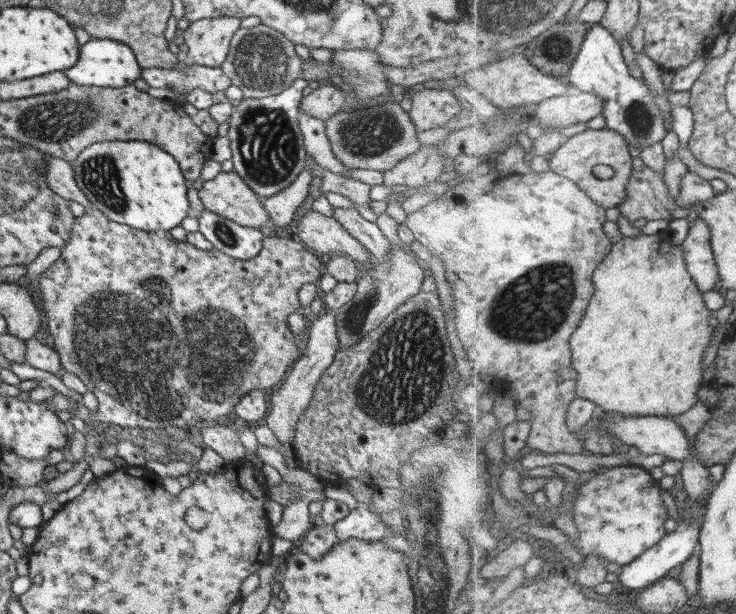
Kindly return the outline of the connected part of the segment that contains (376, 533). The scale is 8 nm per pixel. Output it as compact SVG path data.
M365 506L350 510L342 520L333 523L331 528L335 532L337 544L349 538L355 538L361 542L377 542L387 537L385 524Z

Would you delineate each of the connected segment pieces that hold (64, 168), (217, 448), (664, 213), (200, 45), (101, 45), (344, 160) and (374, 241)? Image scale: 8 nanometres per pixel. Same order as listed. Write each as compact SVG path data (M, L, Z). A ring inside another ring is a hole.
M48 157L44 168L43 180L47 188L65 200L73 200L85 208L91 208L91 204L81 190L75 186L73 169L70 163L60 158Z
M212 425L200 429L200 439L225 461L242 459L247 451L239 442L235 431L224 425Z
M644 167L634 171L628 184L627 199L621 204L621 212L629 220L673 220L673 210L679 207L675 198L669 198L669 188L663 173Z
M220 16L190 22L180 35L187 47L187 62L218 68L229 53L229 41L239 28L239 21L234 16Z
M90 39L79 48L79 60L67 68L69 82L83 87L122 88L139 79L141 68L127 45L113 40Z
M390 98L389 102L381 106L351 103L344 110L333 113L323 124L331 152L348 172L351 169L363 169L383 173L419 147L408 112L401 110L395 98Z
M355 207L332 209L332 217L368 250L376 262L386 262L392 244L375 223L365 221Z

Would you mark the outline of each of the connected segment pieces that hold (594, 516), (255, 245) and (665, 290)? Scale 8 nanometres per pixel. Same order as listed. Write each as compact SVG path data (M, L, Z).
M630 464L608 468L576 490L571 514L579 532L575 545L581 556L599 555L621 568L659 544L668 534L665 522L672 518L661 500L659 480L651 478L649 470Z
M203 209L198 220L198 231L213 245L213 249L237 260L257 256L263 235L259 229L239 226L231 220Z
M666 232L655 233L654 235L639 235L637 237L620 237L613 242L611 252L594 270L595 278L595 300L591 300L591 308L587 310L587 316L583 318L583 324L579 330L571 335L571 350L573 370L577 374L576 392L577 396L586 398L597 403L607 413L621 413L631 416L681 416L683 412L691 410L699 402L699 388L705 384L703 381L703 356L707 346L713 338L713 325L715 323L714 313L705 306L705 300L701 295L702 290L698 287L694 277L691 276L684 248L681 244L675 245L671 242Z

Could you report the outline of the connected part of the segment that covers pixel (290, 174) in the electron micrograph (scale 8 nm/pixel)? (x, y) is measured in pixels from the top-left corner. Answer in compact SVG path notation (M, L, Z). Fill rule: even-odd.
M297 78L289 88L275 96L241 98L228 116L226 122L229 130L226 136L229 140L232 170L260 200L287 188L305 164L307 154L297 118L301 97L305 95L307 86L307 81Z

